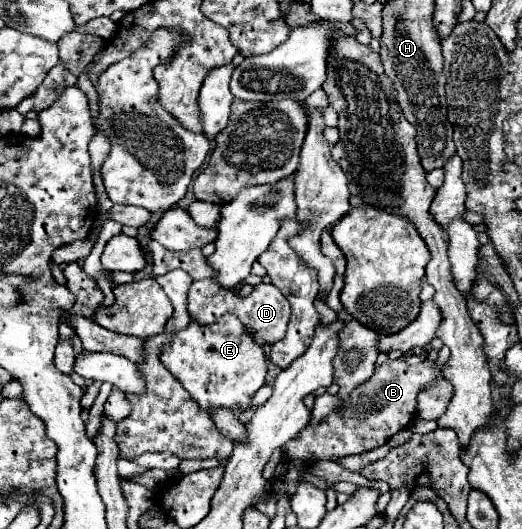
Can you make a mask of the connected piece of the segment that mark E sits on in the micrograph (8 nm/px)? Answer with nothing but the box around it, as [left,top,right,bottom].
[160,314,268,410]

